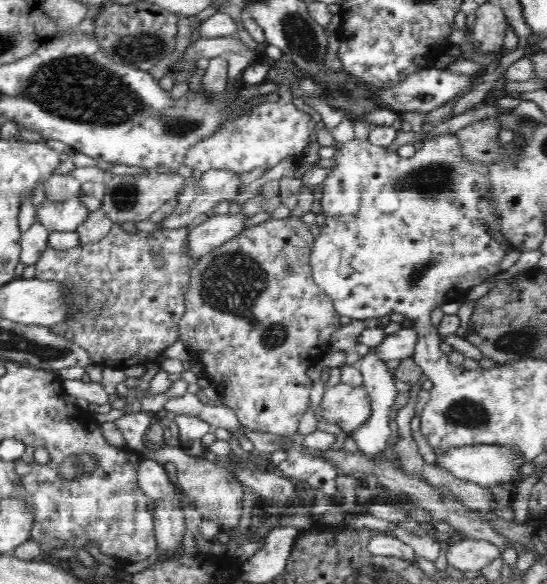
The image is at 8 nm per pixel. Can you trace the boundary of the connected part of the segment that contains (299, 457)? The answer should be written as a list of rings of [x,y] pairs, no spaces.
[[[300,432],[291,436],[286,458],[277,466],[287,477],[297,482],[306,482],[312,490],[318,491],[318,494],[329,495],[335,499],[336,480],[339,476],[337,466],[326,458],[308,454],[304,449]]]

